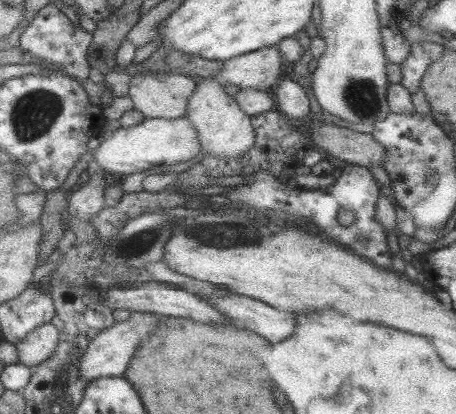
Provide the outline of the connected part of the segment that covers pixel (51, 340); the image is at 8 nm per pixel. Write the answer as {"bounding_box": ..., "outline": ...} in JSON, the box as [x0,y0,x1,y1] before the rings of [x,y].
{"bounding_box":[16,323,61,367],"outline":[[[45,323],[31,331],[27,338],[16,344],[19,361],[36,367],[43,361],[50,359],[61,340],[61,331],[52,323]]]}

